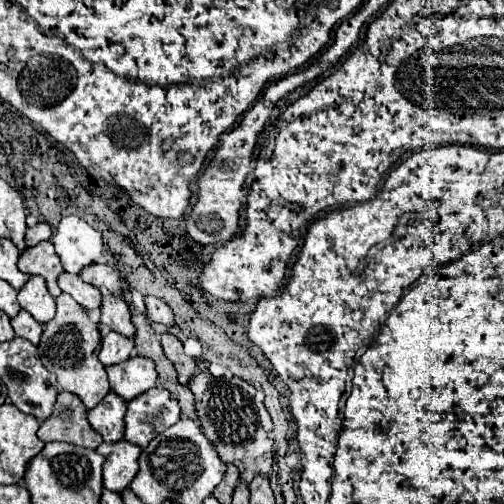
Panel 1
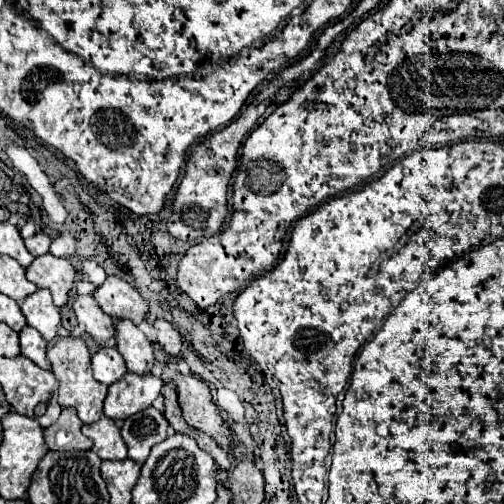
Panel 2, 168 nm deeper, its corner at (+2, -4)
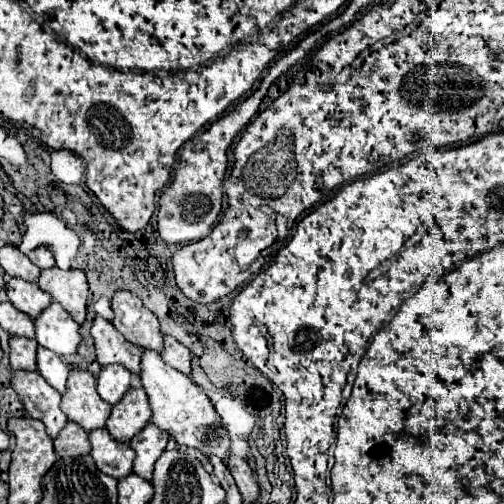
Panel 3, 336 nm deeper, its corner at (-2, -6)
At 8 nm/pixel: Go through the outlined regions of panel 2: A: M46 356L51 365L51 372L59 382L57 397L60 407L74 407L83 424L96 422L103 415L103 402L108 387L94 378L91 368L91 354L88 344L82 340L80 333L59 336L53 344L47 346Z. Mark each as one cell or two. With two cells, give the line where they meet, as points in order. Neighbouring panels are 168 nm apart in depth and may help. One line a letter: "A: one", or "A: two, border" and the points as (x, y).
A: one

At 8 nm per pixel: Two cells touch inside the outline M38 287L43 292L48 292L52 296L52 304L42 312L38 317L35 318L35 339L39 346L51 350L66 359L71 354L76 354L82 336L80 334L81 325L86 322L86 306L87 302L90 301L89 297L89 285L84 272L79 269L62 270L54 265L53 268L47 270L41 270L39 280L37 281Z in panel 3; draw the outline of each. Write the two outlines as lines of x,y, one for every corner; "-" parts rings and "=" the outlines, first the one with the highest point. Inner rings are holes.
53,268
41,270
38,287
52,296
71,319
79,325
86,322
86,306
90,301
89,285
84,272
79,269
62,270
=
52,301
52,304
35,318
35,339
39,346
66,359
78,351
82,341
80,327
60,304

